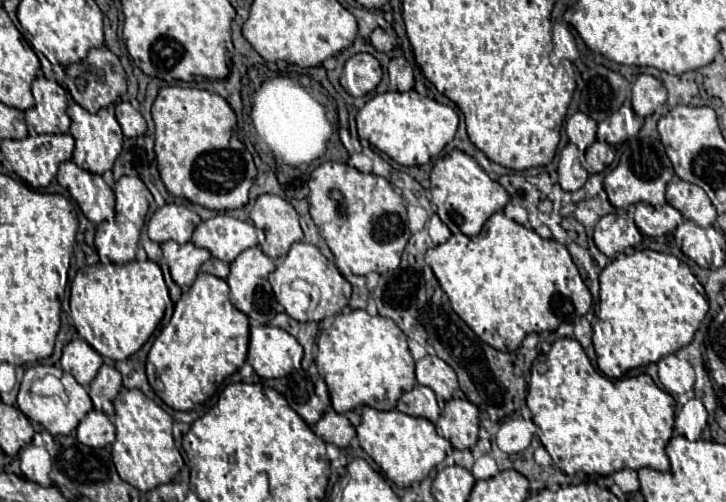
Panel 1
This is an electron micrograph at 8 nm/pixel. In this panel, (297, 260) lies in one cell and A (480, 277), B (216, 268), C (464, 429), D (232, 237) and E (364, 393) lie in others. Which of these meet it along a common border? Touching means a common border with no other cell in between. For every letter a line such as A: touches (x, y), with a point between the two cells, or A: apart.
A: apart
B: apart
C: apart
D: apart
E: touches (337, 314)

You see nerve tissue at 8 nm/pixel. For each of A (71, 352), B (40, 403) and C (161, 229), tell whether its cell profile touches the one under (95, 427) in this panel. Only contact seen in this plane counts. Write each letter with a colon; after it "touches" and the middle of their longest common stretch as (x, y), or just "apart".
A: apart
B: touches (82, 419)
C: apart

